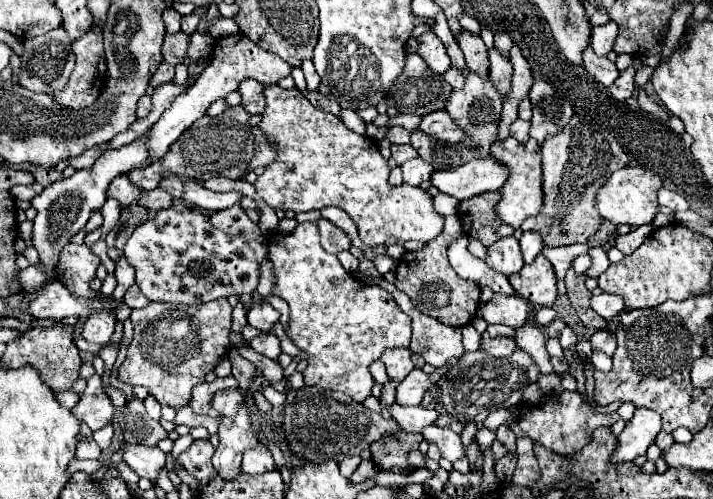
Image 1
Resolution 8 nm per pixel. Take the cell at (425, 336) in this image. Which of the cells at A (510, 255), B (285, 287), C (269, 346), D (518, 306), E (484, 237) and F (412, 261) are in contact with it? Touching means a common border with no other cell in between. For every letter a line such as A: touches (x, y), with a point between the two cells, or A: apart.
A: apart
B: touches (400, 309)
C: apart
D: apart
E: apart
F: touches (421, 311)

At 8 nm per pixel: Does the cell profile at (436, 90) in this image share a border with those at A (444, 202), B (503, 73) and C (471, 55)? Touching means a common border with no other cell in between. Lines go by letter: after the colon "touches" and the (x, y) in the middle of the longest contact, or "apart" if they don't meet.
A: apart
B: apart
C: apart

